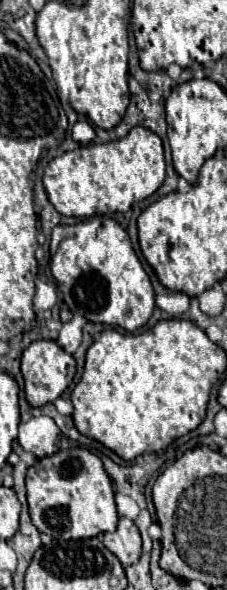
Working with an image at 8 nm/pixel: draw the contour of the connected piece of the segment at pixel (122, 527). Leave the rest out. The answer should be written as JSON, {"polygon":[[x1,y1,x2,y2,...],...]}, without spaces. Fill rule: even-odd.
{"polygon":[[121,517,117,531,103,535,103,545,127,567,141,557,141,533,131,519]]}

